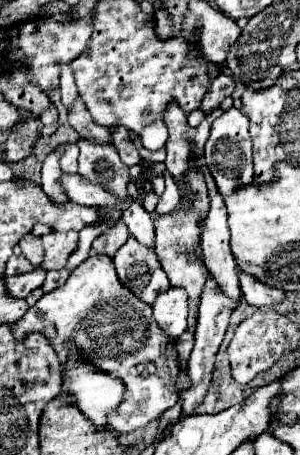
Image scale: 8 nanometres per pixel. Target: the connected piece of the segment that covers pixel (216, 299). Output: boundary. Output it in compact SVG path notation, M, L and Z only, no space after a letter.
M209 277L209 281L205 283L205 289L203 289L203 297L201 297L201 303L199 303L199 319L197 319L197 329L195 329L195 347L191 351L191 357L189 357L189 367L187 367L187 377L191 381L191 385L187 389L183 389L179 393L179 403L181 403L181 413L183 417L191 415L201 403L203 399L207 397L207 391L211 387L211 381L213 381L213 369L215 369L215 355L217 355L217 349L223 341L223 335L227 331L227 323L229 323L229 315L231 311L235 309L237 305L227 299L221 289L217 287L217 283Z

